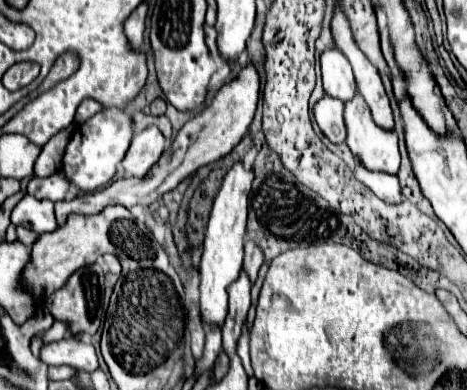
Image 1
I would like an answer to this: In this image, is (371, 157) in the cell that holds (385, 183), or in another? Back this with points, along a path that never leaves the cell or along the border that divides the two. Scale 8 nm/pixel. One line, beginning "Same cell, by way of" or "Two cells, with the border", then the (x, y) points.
Two cells, with the border (355, 156), (358, 156), (360, 158), (360, 161), (368, 169), (370, 169), (370, 171), (383, 171), (391, 174), (396, 174)

